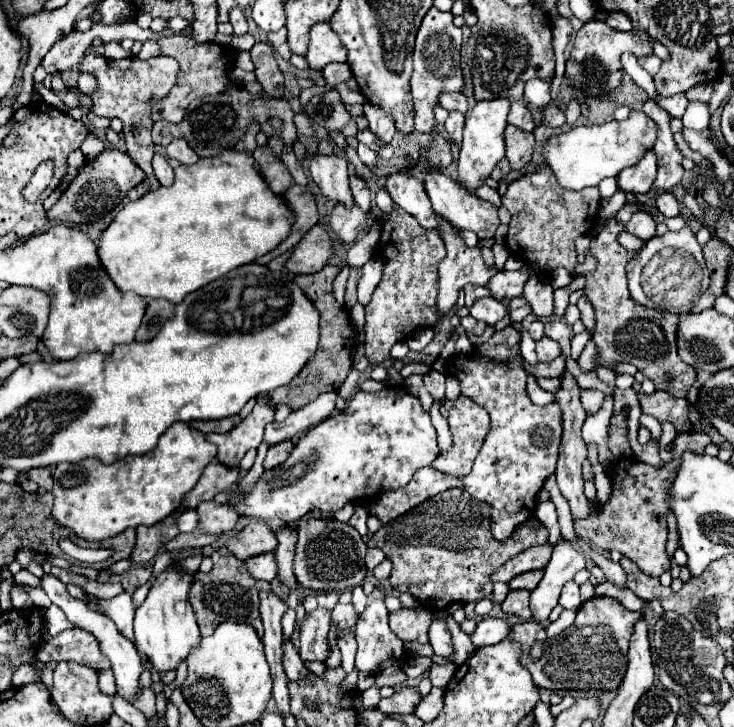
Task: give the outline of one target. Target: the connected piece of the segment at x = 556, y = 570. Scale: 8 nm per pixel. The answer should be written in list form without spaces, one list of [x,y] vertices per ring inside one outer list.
[[[560,538],[560,544],[556,544],[550,562],[544,568],[544,578],[530,596],[530,610],[538,622],[548,620],[552,608],[558,604],[562,586],[572,580],[574,574],[584,566],[584,554],[580,554],[570,542]]]

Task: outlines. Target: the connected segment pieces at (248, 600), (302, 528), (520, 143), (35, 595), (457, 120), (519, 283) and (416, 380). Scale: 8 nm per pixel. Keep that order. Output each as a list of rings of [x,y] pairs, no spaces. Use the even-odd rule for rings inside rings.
[[[220,548],[214,552],[214,568],[210,574],[196,572],[194,574],[194,584],[190,590],[190,602],[194,606],[200,634],[210,636],[218,624],[222,622],[246,622],[256,626],[256,630],[262,636],[260,628],[260,612],[258,612],[258,590],[268,590],[268,582],[258,582],[244,572],[244,562],[238,560],[228,548]]]
[[[306,514],[298,520],[298,544],[296,544],[296,558],[294,558],[294,576],[296,580],[314,592],[344,592],[362,584],[366,576],[364,556],[366,544],[362,542],[360,534],[344,522],[338,522],[330,516],[322,514]]]
[[[516,126],[506,128],[506,158],[510,160],[512,170],[524,168],[532,160],[536,140],[532,132],[524,132]]]
[[[22,586],[22,588],[28,590],[28,594],[30,594],[30,598],[32,598],[32,602],[34,602],[36,606],[40,606],[40,608],[48,608],[48,606],[50,606],[50,600],[48,600],[48,596],[44,594],[42,588],[32,588],[32,586]]]
[[[452,112],[444,124],[446,128],[446,134],[448,134],[448,140],[456,146],[462,144],[462,128],[464,128],[464,114],[460,112]]]
[[[522,268],[518,272],[502,270],[494,278],[490,278],[488,290],[492,292],[492,296],[496,300],[500,300],[500,298],[516,298],[516,296],[522,294],[524,284],[528,282],[528,278],[530,278],[528,268]]]
[[[412,374],[410,378],[406,378],[406,380],[404,380],[404,388],[406,388],[410,394],[414,394],[414,396],[420,398],[424,410],[430,410],[434,398],[430,396],[430,392],[426,390],[426,386],[424,386],[424,382],[422,382],[422,374]]]

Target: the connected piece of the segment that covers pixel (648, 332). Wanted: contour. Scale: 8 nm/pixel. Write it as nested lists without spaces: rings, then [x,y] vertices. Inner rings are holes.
[[[612,220],[606,228],[602,228],[590,246],[592,256],[596,258],[596,270],[586,272],[586,286],[584,294],[594,306],[596,312],[596,332],[594,342],[600,348],[602,364],[618,364],[628,362],[634,364],[644,376],[652,378],[656,384],[656,390],[664,390],[672,396],[686,398],[690,386],[696,382],[698,372],[684,364],[676,352],[676,324],[678,314],[664,312],[664,310],[652,310],[636,304],[628,296],[628,284],[626,284],[626,264],[632,260],[632,256],[638,254],[638,250],[626,250],[618,244],[616,236],[622,232],[624,226]],[[664,374],[672,374],[674,380],[666,382]]]

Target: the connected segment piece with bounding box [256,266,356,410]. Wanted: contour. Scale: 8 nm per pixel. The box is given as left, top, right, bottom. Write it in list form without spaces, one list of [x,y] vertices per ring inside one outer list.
[[[326,266],[324,270],[316,272],[316,274],[298,274],[294,278],[296,284],[300,284],[300,288],[304,290],[304,294],[316,304],[318,312],[320,312],[320,348],[316,350],[316,354],[308,360],[308,364],[302,368],[302,372],[286,386],[280,386],[272,392],[260,394],[256,398],[258,404],[268,404],[268,406],[276,406],[276,404],[288,404],[292,410],[304,408],[308,402],[316,400],[316,396],[324,394],[324,392],[336,392],[342,382],[346,380],[350,368],[352,368],[352,350],[356,346],[356,328],[350,320],[350,312],[340,306],[332,294],[332,282],[338,276],[340,268],[338,266]]]

